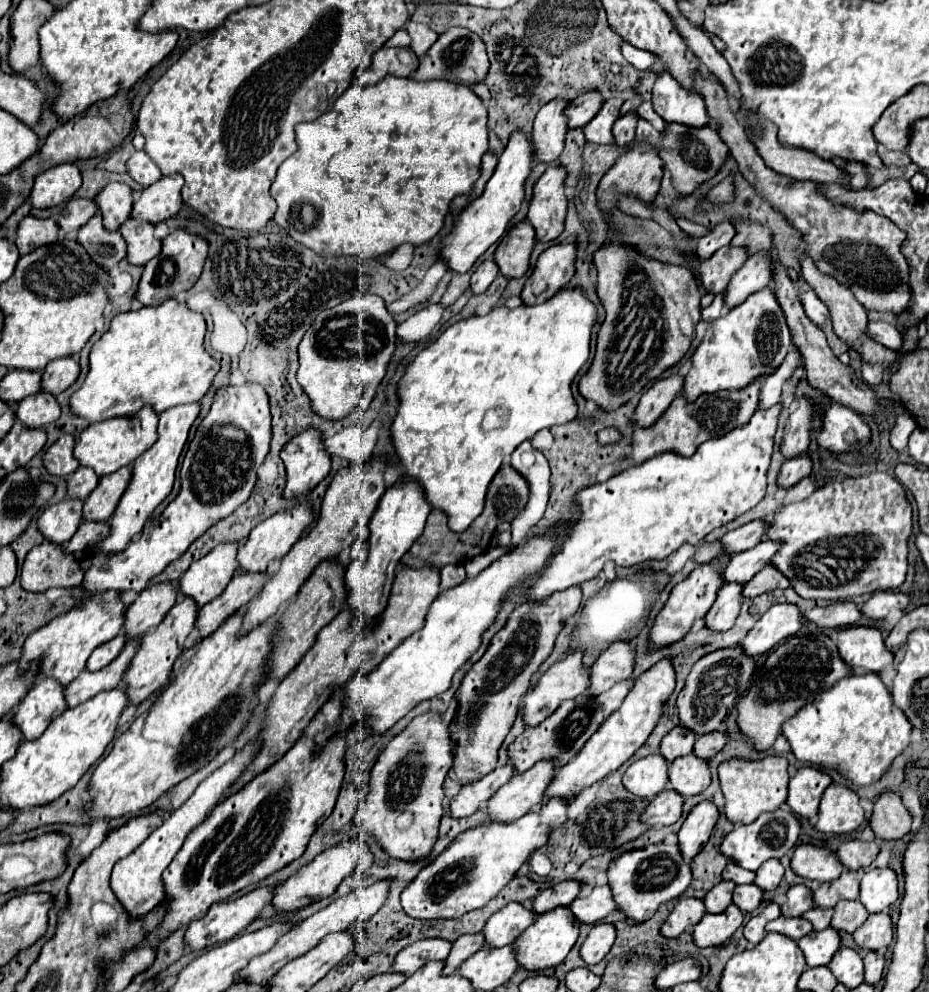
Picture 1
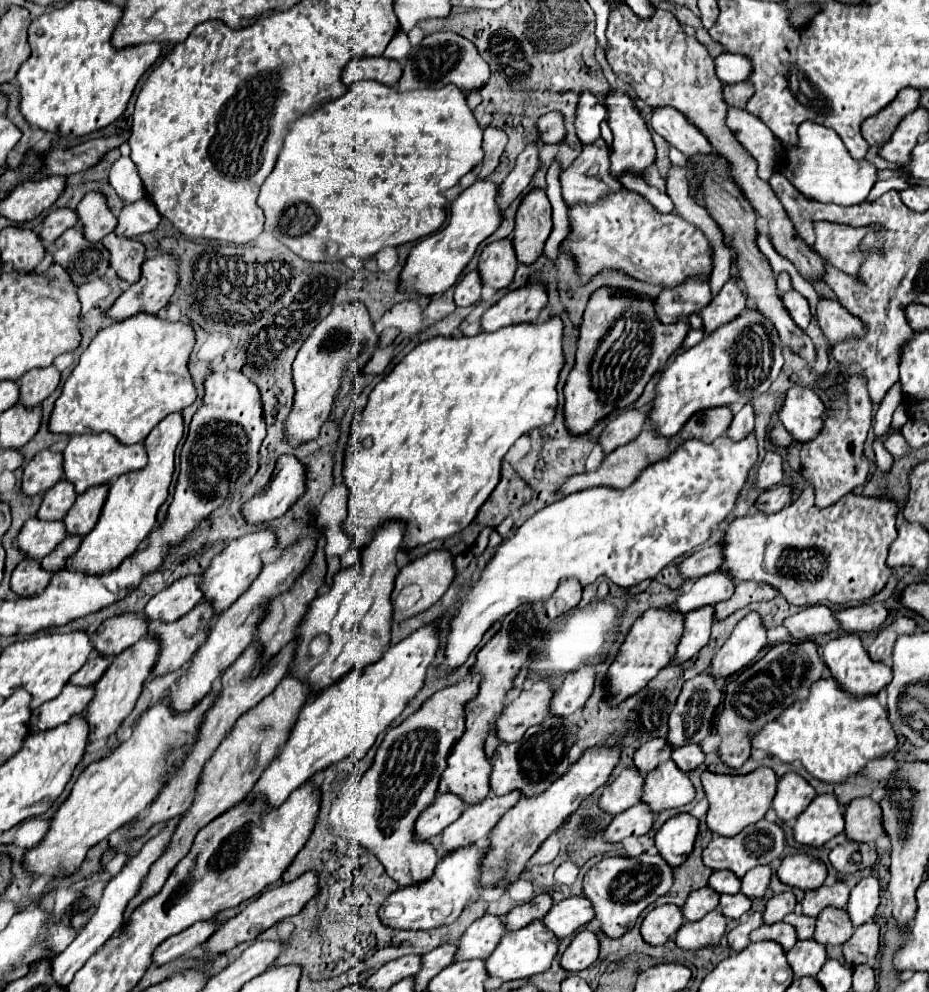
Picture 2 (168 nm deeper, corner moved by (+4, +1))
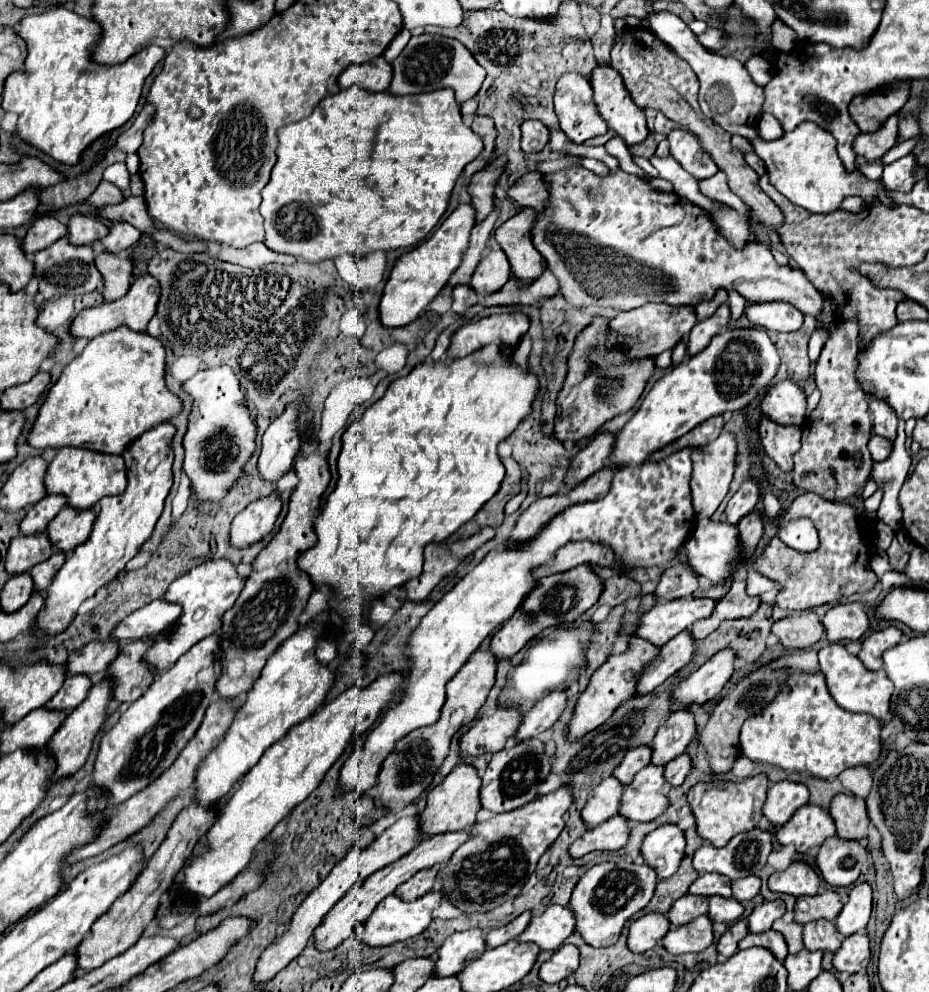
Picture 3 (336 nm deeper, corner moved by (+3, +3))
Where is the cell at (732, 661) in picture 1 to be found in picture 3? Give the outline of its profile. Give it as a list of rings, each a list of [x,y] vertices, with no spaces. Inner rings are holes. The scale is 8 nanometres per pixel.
[[[679,708],[669,714],[665,724],[659,728],[659,732],[653,738],[653,764],[667,764],[675,756],[683,754],[689,742],[697,736],[697,724],[695,714],[691,708]]]

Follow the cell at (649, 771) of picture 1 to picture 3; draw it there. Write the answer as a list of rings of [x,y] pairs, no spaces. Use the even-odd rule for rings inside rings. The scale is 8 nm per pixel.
[[[615,776],[607,778],[599,786],[595,786],[595,790],[591,792],[591,796],[581,812],[581,816],[589,824],[589,828],[599,826],[601,822],[609,820],[611,816],[615,816],[619,812],[623,790],[625,790],[625,786]]]

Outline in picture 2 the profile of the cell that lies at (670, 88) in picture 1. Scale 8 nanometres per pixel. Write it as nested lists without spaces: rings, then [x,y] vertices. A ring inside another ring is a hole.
[[[656,108],[652,112],[650,124],[670,146],[674,146],[686,156],[706,156],[712,152],[712,146],[706,136],[696,130],[696,126],[686,122],[686,116],[674,108]]]

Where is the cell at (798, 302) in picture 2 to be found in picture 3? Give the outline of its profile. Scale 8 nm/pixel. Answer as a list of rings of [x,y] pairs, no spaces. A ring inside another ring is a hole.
[[[787,302],[751,304],[745,312],[747,312],[747,318],[751,320],[751,324],[761,326],[765,330],[793,332],[803,326],[803,312]]]

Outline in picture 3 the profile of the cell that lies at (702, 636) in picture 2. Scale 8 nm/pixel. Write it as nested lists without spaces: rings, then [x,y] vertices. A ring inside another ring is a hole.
[[[683,630],[679,632],[679,636],[671,638],[661,648],[659,656],[645,668],[645,674],[637,684],[637,694],[647,694],[655,690],[659,684],[663,684],[669,676],[677,674],[685,664],[691,662],[695,650],[697,650],[697,642],[695,638],[691,638],[689,630]]]

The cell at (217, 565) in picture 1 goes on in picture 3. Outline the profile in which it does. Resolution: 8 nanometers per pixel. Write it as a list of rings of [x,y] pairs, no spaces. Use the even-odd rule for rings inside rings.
[[[157,598],[155,602],[135,610],[113,630],[113,638],[117,640],[137,640],[145,636],[161,634],[169,630],[181,616],[183,608],[175,602],[167,602],[165,598]]]

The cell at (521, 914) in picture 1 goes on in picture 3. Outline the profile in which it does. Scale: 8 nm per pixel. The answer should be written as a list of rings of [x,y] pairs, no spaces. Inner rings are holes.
[[[471,928],[465,932],[451,934],[437,952],[435,974],[437,976],[459,974],[485,950],[487,950],[487,942],[485,942],[485,932],[481,928]]]

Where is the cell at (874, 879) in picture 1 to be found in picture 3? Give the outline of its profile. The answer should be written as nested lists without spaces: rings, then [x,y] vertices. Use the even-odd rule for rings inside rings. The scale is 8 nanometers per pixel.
[[[861,882],[851,890],[843,910],[835,918],[841,936],[851,936],[863,930],[871,918],[871,908],[873,908],[873,890],[867,882]]]

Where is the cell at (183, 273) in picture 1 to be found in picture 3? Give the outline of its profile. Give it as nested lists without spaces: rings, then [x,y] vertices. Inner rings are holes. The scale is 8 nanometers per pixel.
[[[141,274],[133,280],[129,292],[119,298],[119,300],[113,300],[113,302],[103,302],[99,306],[93,306],[93,308],[87,308],[83,312],[79,312],[71,324],[71,334],[77,336],[77,338],[95,338],[103,332],[109,332],[117,326],[129,326],[131,330],[137,330],[137,332],[143,332],[151,320],[151,316],[157,312],[157,302],[159,302],[159,296],[161,296],[161,284],[157,278],[153,278],[151,274]]]

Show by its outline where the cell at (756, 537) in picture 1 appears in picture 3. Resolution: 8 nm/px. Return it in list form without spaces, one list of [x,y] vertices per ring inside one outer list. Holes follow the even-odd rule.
[[[679,562],[675,566],[669,566],[663,572],[663,576],[655,588],[655,594],[657,594],[657,598],[675,600],[675,598],[683,598],[683,596],[693,596],[697,586],[699,586],[699,574],[695,574],[695,570],[689,564]]]

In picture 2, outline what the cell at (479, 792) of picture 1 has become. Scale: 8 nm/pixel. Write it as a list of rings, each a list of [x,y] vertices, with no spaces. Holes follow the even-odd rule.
[[[438,794],[434,802],[416,818],[414,836],[416,840],[430,840],[452,824],[468,806],[454,794]]]

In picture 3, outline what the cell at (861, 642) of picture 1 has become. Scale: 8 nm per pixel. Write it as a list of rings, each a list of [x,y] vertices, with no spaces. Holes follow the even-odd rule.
[[[829,644],[829,646],[821,648],[819,666],[827,678],[831,696],[835,698],[835,702],[841,708],[851,710],[851,712],[869,712],[869,714],[875,714],[883,722],[889,720],[889,698],[893,692],[893,684],[887,678],[885,670],[877,670],[877,672],[867,670],[857,656],[847,652],[847,648],[843,644]]]

